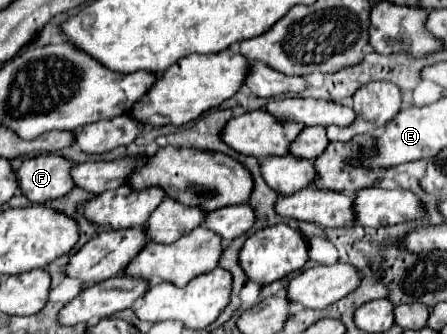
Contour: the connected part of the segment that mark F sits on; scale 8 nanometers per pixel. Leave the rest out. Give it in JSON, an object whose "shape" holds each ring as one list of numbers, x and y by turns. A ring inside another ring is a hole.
{"shape":[[39,154,23,160,17,170,17,182,23,196,33,204,45,204,67,194,73,188,71,162,55,154]]}

